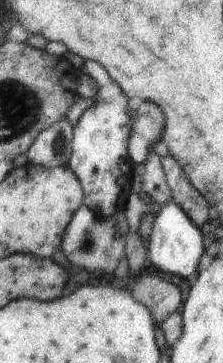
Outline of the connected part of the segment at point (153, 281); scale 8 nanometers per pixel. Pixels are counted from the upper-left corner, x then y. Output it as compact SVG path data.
M155 273L140 275L133 280L130 292L138 302L148 306L155 319L156 327L172 313L179 311L183 303L179 288L159 278Z

